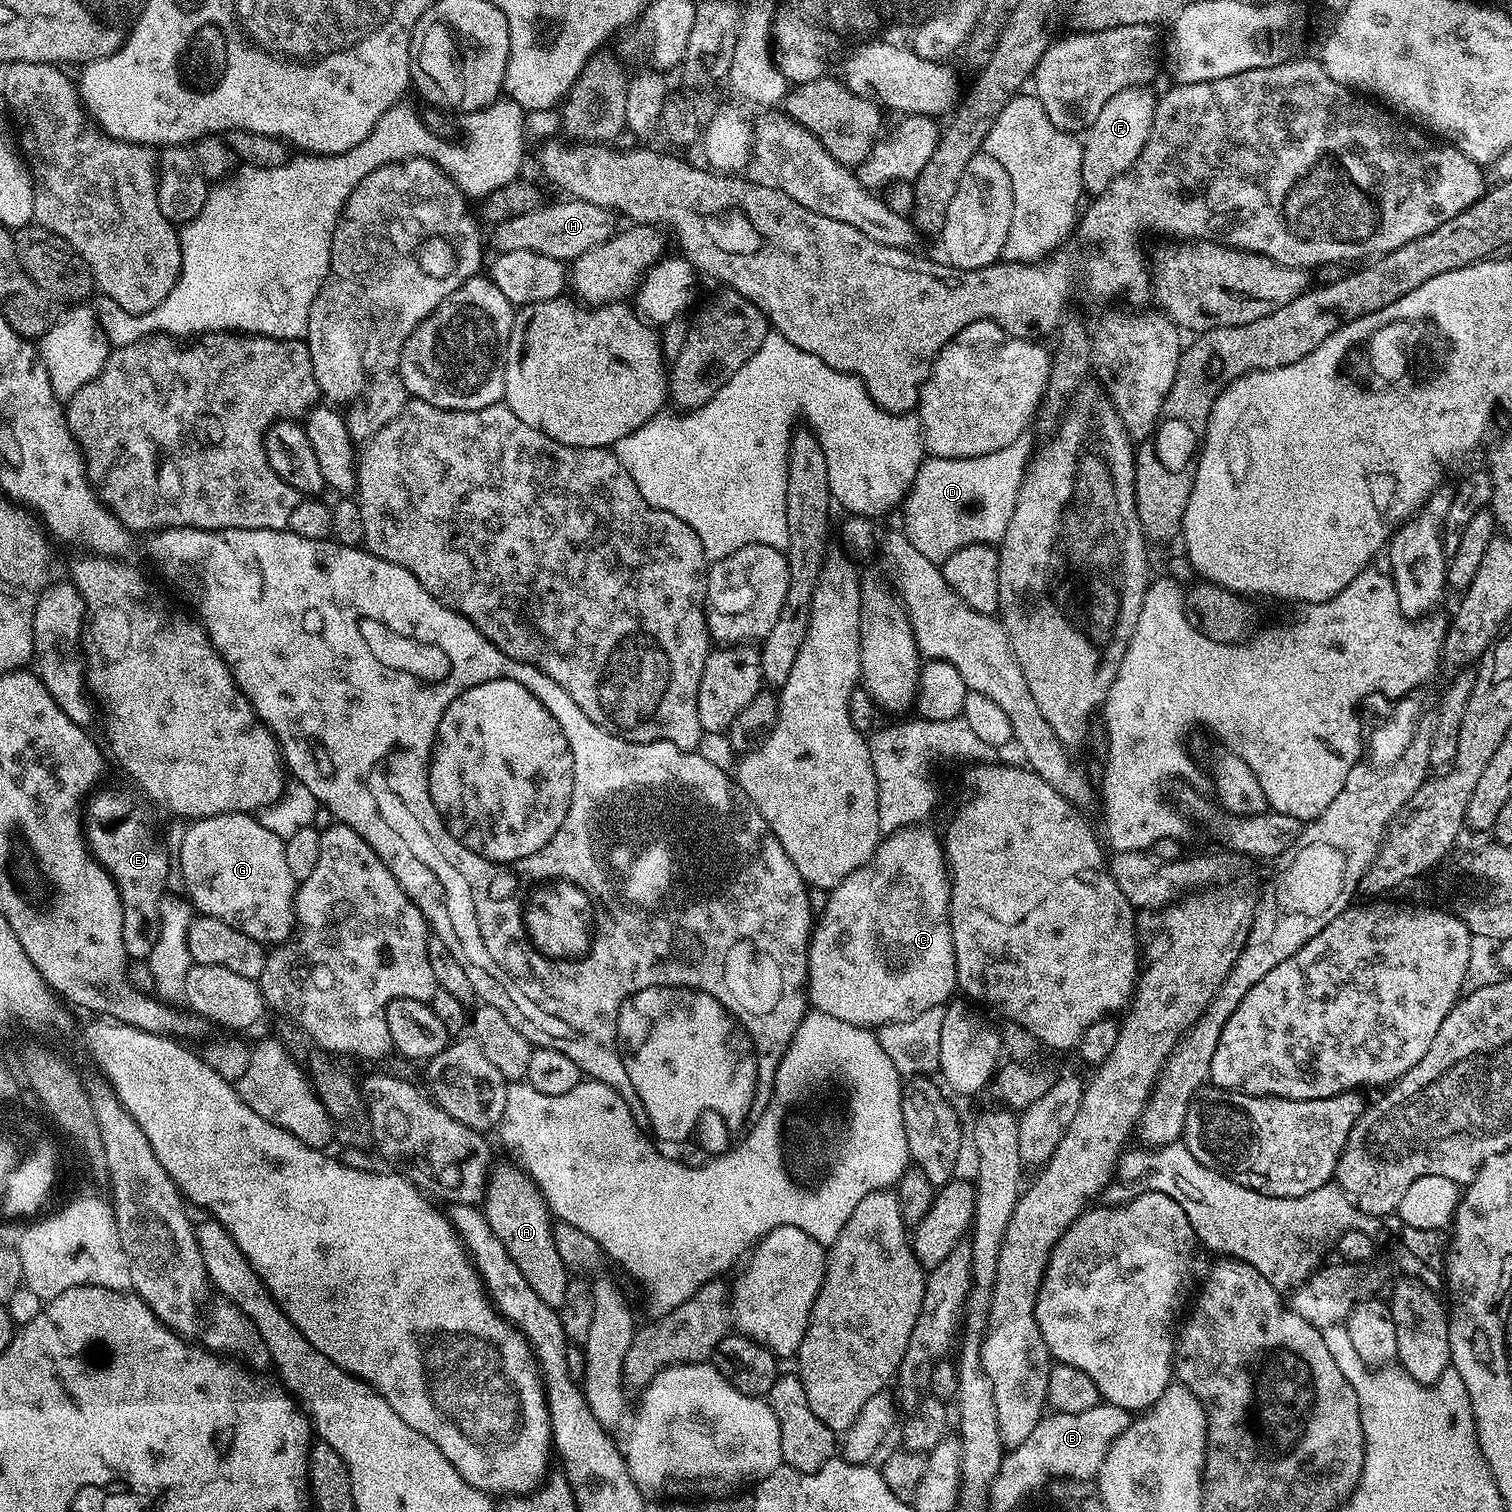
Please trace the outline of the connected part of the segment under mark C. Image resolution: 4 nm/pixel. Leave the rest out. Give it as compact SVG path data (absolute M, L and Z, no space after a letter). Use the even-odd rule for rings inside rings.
M928 826L903 828L883 837L875 854L861 868L854 870L854 874L850 874L839 886L827 893L828 901L825 902L821 912L819 909L818 919L812 929L812 940L808 944L808 1003L815 1011L825 1012L833 1018L842 1018L842 1022L872 1028L890 1022L906 1022L910 1018L918 1018L918 1014L923 1014L925 1010L930 1010L939 1004L947 1005L953 999L952 992L957 991L956 967L954 966L954 942L950 934L948 917L952 881L941 837L935 836L926 827Z

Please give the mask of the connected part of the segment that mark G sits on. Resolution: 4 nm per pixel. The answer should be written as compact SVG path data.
M227 812L221 816L205 816L187 825L180 840L180 872L188 887L187 899L197 913L213 916L254 938L259 944L283 944L292 935L296 923L294 905L298 883L286 866L285 841L278 834L266 830L255 815L246 812Z

